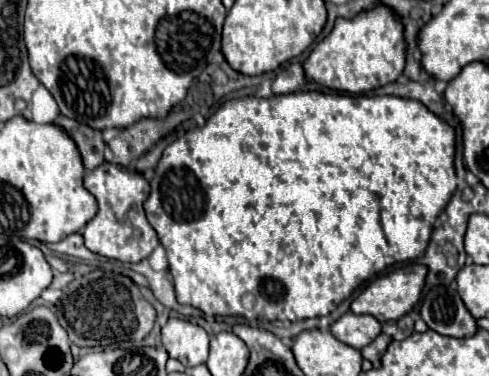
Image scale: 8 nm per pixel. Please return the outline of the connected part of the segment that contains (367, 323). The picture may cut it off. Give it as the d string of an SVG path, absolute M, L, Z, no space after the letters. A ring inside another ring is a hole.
M349 311L331 325L331 333L341 343L361 349L381 333L381 323L373 315L353 315Z

